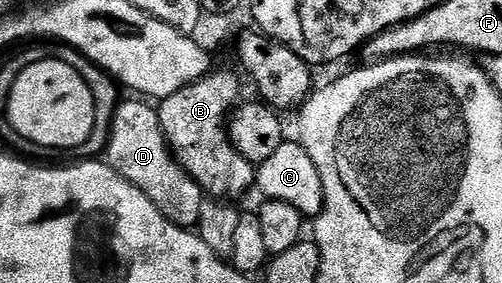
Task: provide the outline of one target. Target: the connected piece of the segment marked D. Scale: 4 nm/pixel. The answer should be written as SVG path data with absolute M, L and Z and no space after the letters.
M144 100L136 101L140 102L121 101L116 108L106 147L107 165L131 186L141 190L166 220L175 226L199 227L202 204L206 201L204 189L176 162L168 141L164 139L157 107Z

